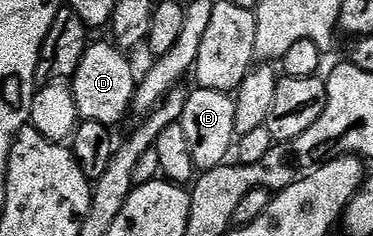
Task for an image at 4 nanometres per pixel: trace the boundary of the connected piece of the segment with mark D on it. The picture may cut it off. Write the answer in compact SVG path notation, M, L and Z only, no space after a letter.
M88 44L85 55L69 85L75 97L76 111L82 120L115 127L115 124L126 115L127 109L129 113L135 99L137 72L135 73L127 57L130 56L114 44Z

